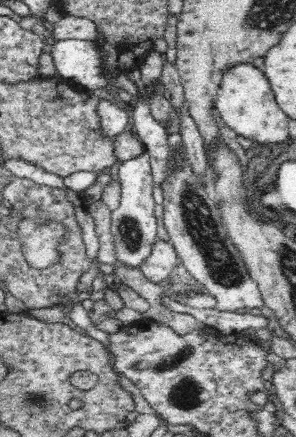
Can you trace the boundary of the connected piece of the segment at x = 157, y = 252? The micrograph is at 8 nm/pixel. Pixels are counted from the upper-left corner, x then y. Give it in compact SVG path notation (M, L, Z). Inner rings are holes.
M157 236L154 239L155 242L151 245L150 255L137 269L150 277L150 280L158 283L174 274L179 263L179 257L170 242L166 242Z

